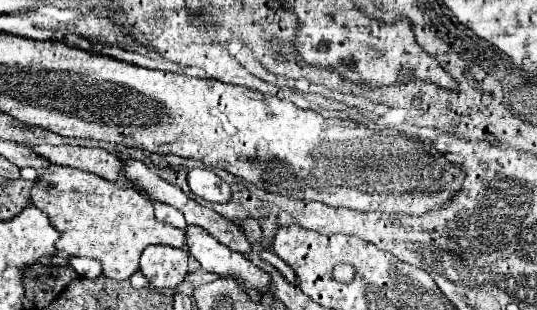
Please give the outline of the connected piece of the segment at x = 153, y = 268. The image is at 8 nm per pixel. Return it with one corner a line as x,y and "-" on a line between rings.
149,246
141,254
139,270
153,288
177,288
187,276
189,254
171,246

